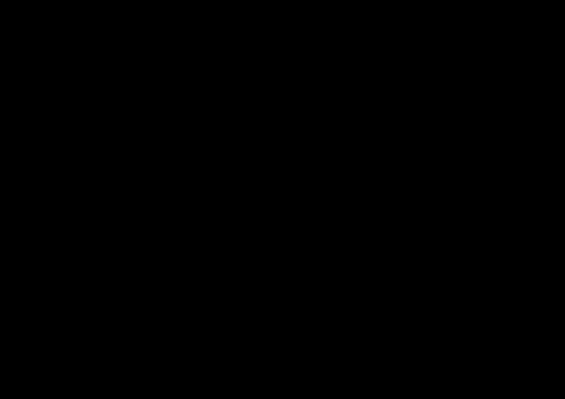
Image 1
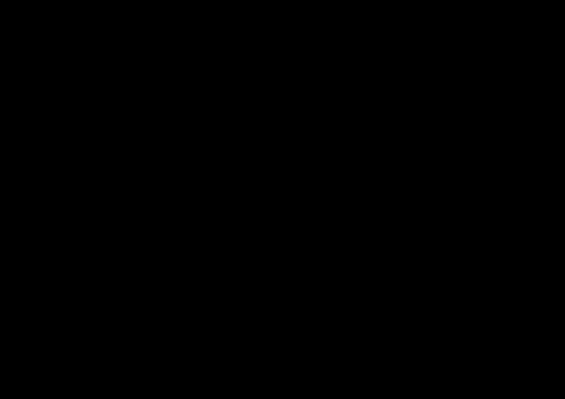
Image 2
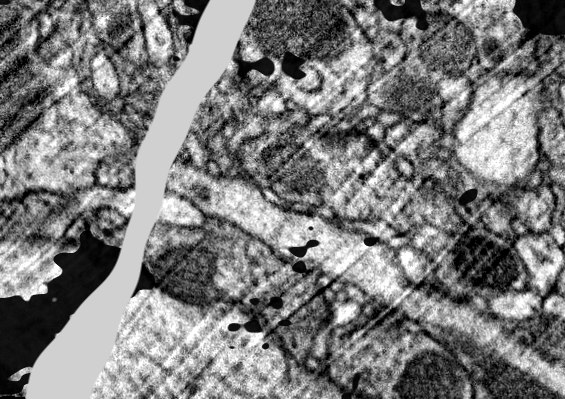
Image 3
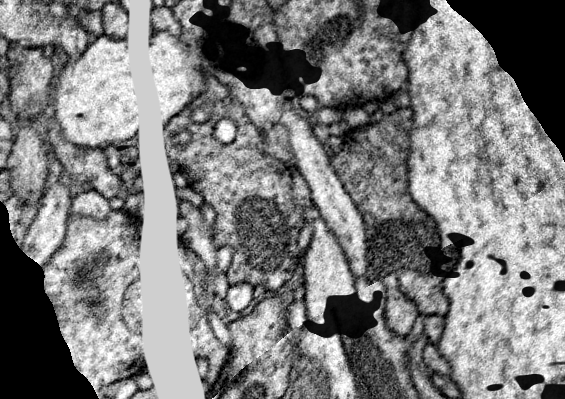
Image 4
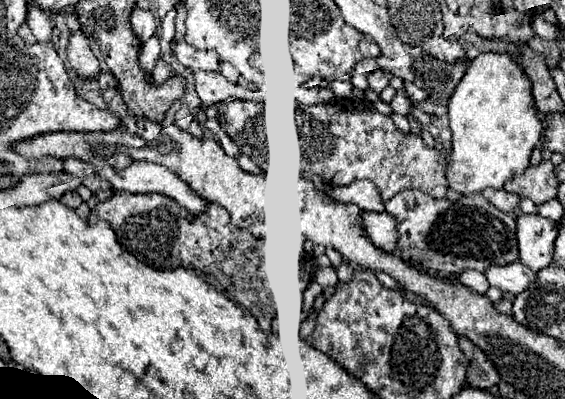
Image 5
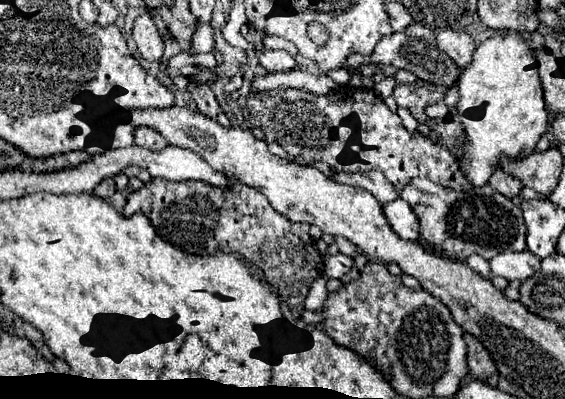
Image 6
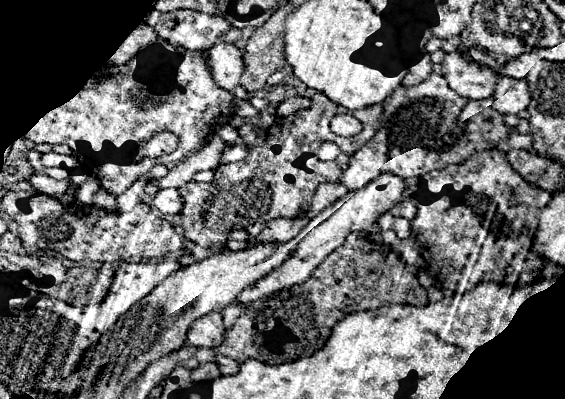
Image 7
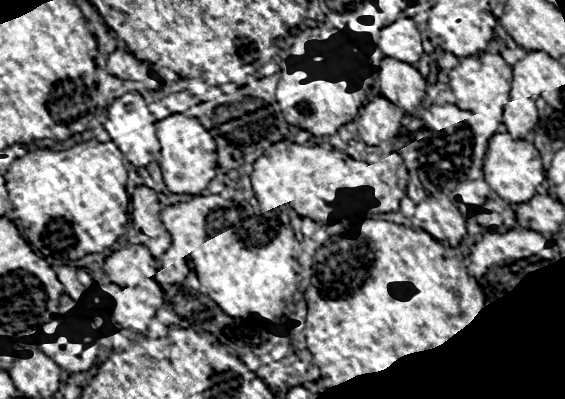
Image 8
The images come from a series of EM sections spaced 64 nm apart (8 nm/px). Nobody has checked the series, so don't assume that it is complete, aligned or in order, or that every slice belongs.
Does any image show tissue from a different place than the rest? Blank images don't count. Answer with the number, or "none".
8

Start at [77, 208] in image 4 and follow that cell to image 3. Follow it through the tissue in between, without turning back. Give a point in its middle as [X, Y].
[389, 51]

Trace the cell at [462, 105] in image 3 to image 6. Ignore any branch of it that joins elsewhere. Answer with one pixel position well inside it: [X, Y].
[460, 47]

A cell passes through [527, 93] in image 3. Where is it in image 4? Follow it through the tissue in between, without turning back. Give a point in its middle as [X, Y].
[113, 89]

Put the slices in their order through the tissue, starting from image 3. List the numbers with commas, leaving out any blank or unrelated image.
3, 6, 5, 7, 4

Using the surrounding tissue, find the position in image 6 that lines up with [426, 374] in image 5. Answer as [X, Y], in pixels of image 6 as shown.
[429, 364]

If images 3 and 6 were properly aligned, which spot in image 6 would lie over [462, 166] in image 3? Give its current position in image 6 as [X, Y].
[469, 125]

